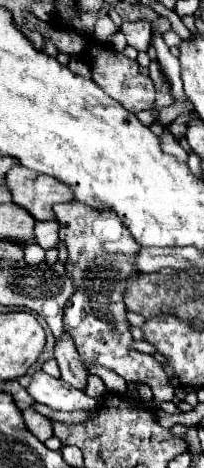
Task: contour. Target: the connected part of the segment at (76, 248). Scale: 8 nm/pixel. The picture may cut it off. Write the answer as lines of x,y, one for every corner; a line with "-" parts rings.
71,201
53,207
59,221
59,239
65,243
69,259
65,263
67,277
73,281
75,293
67,301
63,325
69,335
75,335
75,347
83,363
99,363
125,381
139,381
153,389
155,401
153,407
159,409
159,403
171,401
175,387
169,383
169,377
155,357
139,353
131,347
131,325
125,317
127,307
123,303
123,291
131,277
139,275
135,257
141,251
141,245
131,239
127,227
113,211
99,211
87,207
85,203

